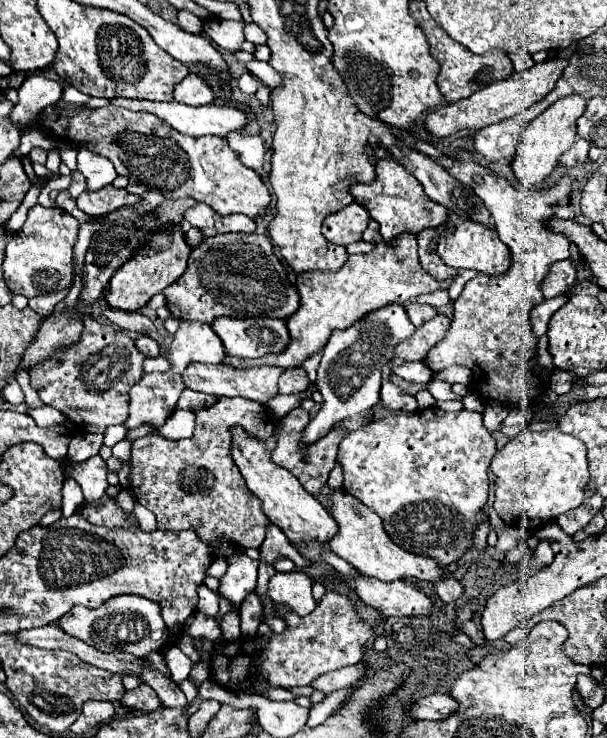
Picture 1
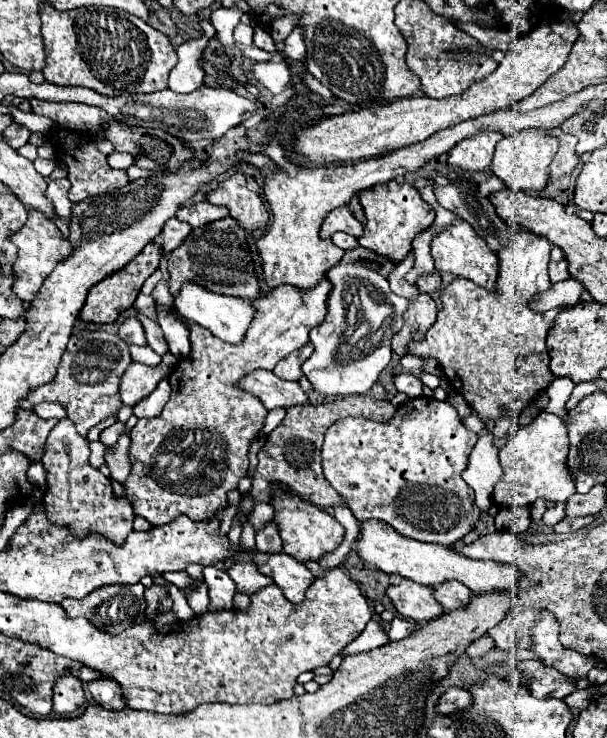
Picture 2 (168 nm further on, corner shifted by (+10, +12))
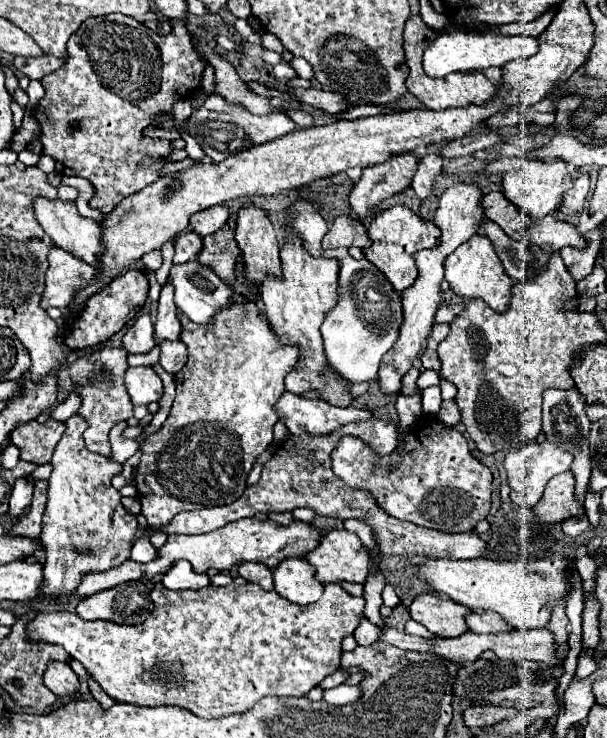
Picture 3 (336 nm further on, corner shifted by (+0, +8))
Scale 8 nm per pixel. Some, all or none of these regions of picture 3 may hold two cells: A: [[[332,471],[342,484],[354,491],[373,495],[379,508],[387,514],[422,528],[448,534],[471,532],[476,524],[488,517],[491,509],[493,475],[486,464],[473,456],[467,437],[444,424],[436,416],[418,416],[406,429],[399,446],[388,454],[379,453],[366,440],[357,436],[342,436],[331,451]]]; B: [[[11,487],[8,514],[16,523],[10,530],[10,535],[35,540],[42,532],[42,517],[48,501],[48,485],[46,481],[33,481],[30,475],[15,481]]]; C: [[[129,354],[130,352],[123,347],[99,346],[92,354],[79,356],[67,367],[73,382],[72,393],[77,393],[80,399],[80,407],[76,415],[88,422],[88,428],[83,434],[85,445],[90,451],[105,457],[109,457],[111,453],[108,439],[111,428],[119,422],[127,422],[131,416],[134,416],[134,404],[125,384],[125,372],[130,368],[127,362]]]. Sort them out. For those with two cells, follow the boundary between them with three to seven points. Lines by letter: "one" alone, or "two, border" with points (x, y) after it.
A: one
B: two, border (34, 481), (30, 504), (16, 521)
C: one

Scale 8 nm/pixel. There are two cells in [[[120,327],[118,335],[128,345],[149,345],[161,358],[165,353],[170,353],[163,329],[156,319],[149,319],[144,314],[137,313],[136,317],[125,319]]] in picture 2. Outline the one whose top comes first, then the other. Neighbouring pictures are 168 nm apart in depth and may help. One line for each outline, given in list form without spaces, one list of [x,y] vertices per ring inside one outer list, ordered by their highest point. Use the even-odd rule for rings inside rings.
[[[137,313],[136,317],[139,317],[145,331],[147,345],[161,358],[165,353],[170,353],[169,346],[163,335],[163,329],[161,329],[156,319],[146,318],[145,315],[141,313]]]
[[[131,316],[124,320],[118,335],[128,345],[146,346],[147,339],[139,317]]]

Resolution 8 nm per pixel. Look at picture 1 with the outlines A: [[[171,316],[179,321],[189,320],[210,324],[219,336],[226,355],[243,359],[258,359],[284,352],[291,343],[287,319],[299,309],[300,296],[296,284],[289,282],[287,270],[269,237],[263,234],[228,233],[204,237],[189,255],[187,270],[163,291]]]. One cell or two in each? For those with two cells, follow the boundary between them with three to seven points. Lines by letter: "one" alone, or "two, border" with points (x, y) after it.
A: two, border (285, 320), (272, 317), (236, 318), (220, 315), (211, 325)

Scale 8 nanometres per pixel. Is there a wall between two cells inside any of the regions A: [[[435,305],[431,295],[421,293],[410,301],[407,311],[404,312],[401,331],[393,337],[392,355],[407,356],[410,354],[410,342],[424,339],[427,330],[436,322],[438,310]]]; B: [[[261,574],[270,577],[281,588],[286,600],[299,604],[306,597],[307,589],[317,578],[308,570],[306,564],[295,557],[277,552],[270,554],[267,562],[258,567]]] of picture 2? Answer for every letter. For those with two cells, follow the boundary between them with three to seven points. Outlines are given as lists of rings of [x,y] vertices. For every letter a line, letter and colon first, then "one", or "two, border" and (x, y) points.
A: one
B: one

